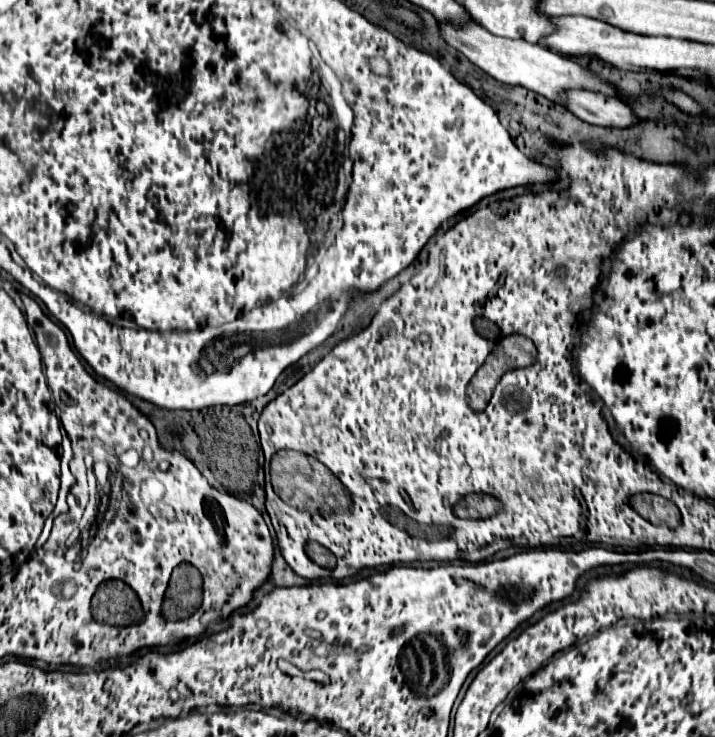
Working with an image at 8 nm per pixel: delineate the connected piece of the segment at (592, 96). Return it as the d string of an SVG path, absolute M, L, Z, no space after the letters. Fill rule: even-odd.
M568 89L564 93L564 107L586 123L602 127L630 127L638 117L626 103L616 97L604 97L588 89Z

